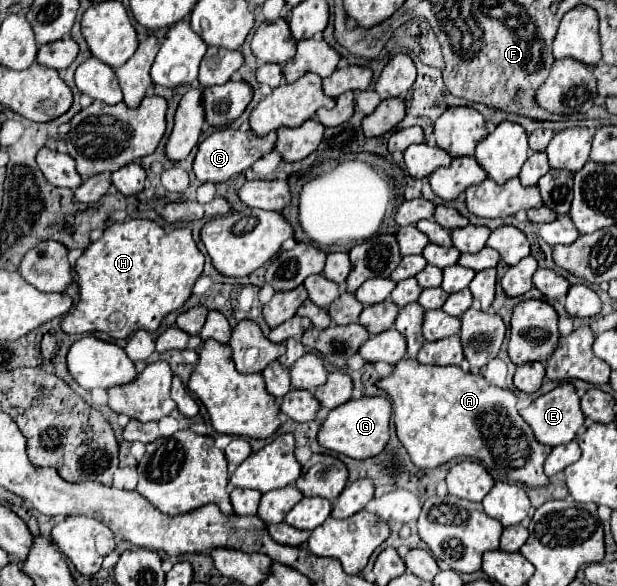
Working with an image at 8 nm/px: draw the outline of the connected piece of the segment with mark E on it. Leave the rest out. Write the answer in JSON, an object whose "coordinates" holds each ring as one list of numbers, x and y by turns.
{"coordinates":[[561,383,553,391,537,397,527,409,521,411,521,417,533,429,537,441,551,445,551,447,563,445,563,443,569,443,571,439,575,439,577,431,583,427,583,421,585,421,573,383]]}

